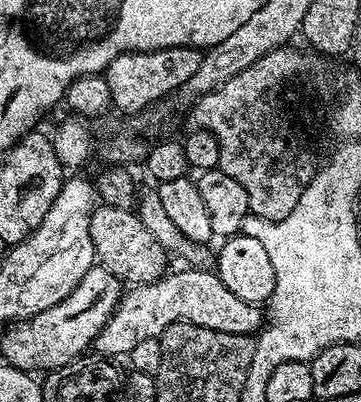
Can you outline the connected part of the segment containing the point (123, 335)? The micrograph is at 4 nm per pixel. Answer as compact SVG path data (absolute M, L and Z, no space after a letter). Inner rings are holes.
M207 268L182 269L166 273L155 283L134 285L128 289L122 295L112 318L94 340L94 349L109 358L124 357L144 339L159 338L167 326L179 321L220 333L245 336L261 330L265 322L262 309L232 294L214 271Z

